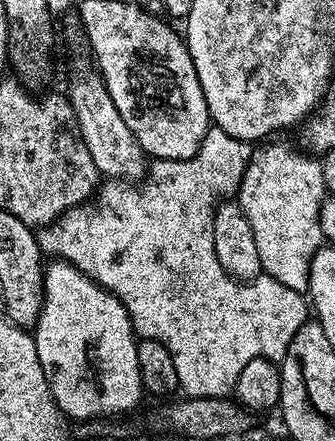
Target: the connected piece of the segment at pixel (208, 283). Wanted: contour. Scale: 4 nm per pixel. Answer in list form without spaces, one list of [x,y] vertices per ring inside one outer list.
[[[212,125],[207,129],[207,136],[201,145],[201,149],[193,157],[188,159],[154,160],[150,164],[147,175],[147,179],[151,181],[151,184],[146,187],[145,191],[141,191],[137,188],[139,186],[131,181],[104,182],[94,196],[93,204],[95,203],[95,207],[84,205],[69,209],[54,223],[51,223],[48,227],[38,228],[37,231],[39,249],[44,256],[58,257],[64,263],[71,263],[78,271],[88,275],[94,283],[101,285],[107,291],[113,292],[125,305],[136,336],[139,339],[161,341],[161,345],[165,345],[165,349],[169,349],[169,357],[173,357],[173,365],[177,369],[182,394],[192,399],[222,399],[230,396],[237,385],[241,369],[245,369],[245,365],[249,365],[249,361],[261,358],[272,361],[282,360],[283,355],[293,341],[293,337],[309,319],[309,303],[300,292],[289,289],[289,285],[281,285],[281,281],[264,274],[259,275],[258,278],[251,282],[240,282],[222,268],[220,261],[217,259],[217,253],[214,251],[214,233],[209,212],[224,197],[231,197],[236,194],[241,181],[245,177],[245,169],[251,160],[252,150],[252,144],[241,141],[237,137],[229,137],[229,133],[225,133],[225,129]]]

